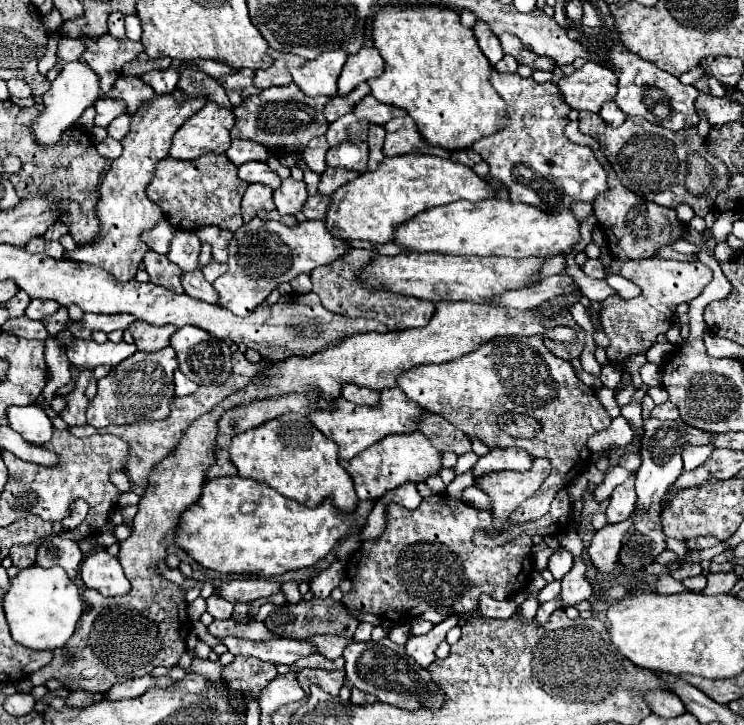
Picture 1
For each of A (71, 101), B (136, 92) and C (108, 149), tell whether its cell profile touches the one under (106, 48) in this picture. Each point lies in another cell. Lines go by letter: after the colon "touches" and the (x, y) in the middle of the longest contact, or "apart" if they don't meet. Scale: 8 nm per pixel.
A: touches (96, 73)
B: touches (112, 86)
C: apart

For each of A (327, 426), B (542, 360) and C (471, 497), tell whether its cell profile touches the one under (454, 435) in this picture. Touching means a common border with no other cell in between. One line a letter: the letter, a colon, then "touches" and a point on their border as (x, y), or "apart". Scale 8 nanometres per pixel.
A: touches (420, 420)
B: touches (449, 422)
C: apart

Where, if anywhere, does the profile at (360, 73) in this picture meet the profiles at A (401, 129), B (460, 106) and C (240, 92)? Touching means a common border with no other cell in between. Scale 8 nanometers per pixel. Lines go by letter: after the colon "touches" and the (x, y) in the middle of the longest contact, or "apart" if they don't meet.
A: apart
B: touches (383, 60)
C: apart

